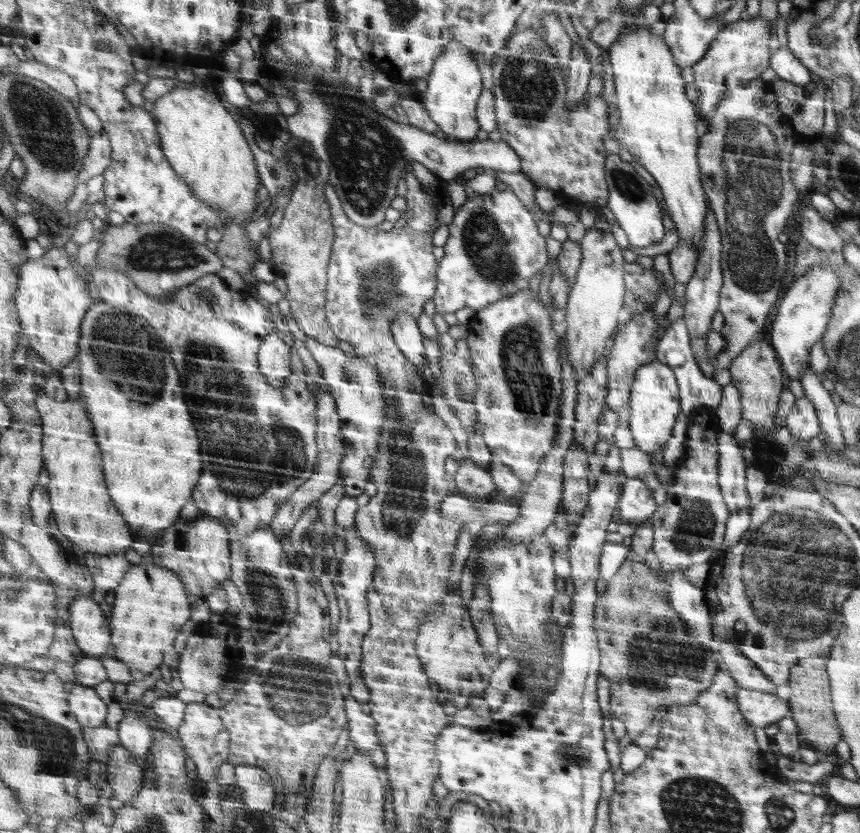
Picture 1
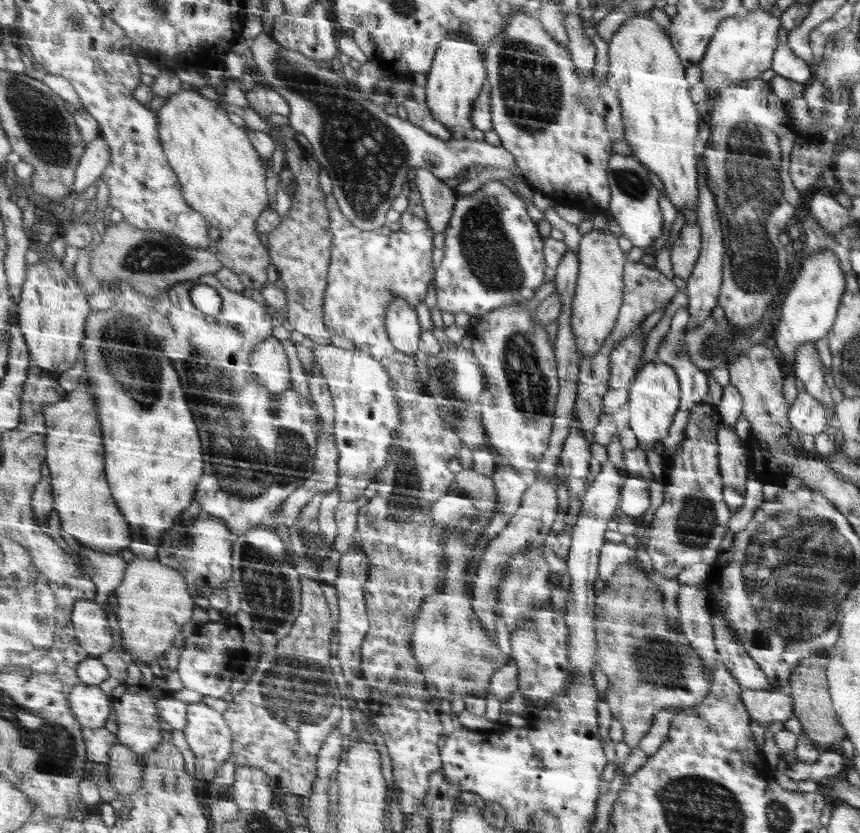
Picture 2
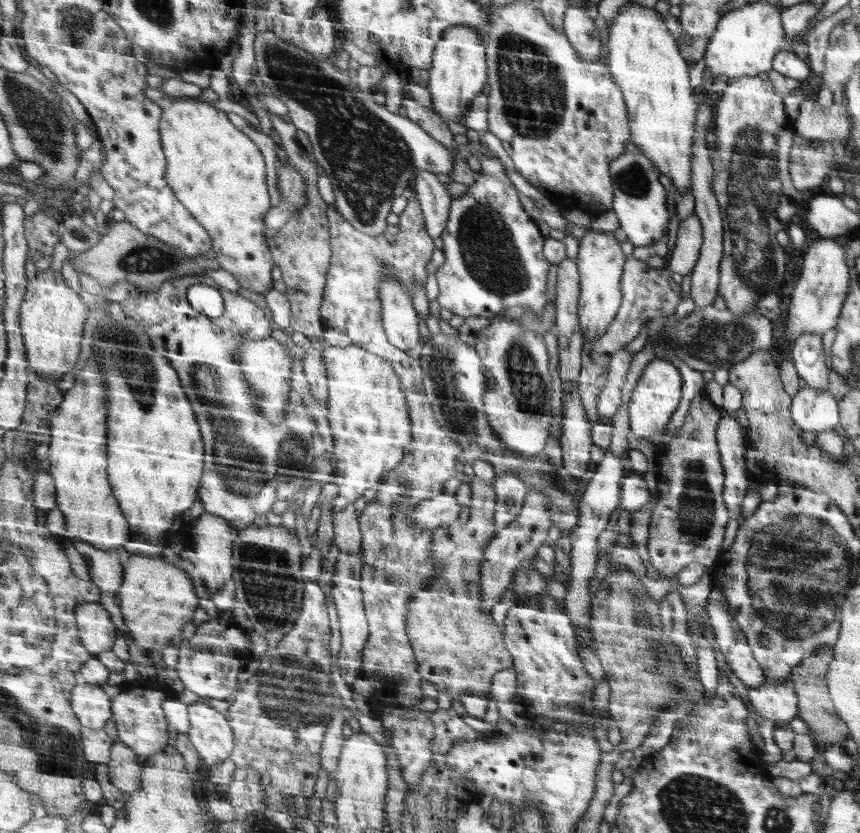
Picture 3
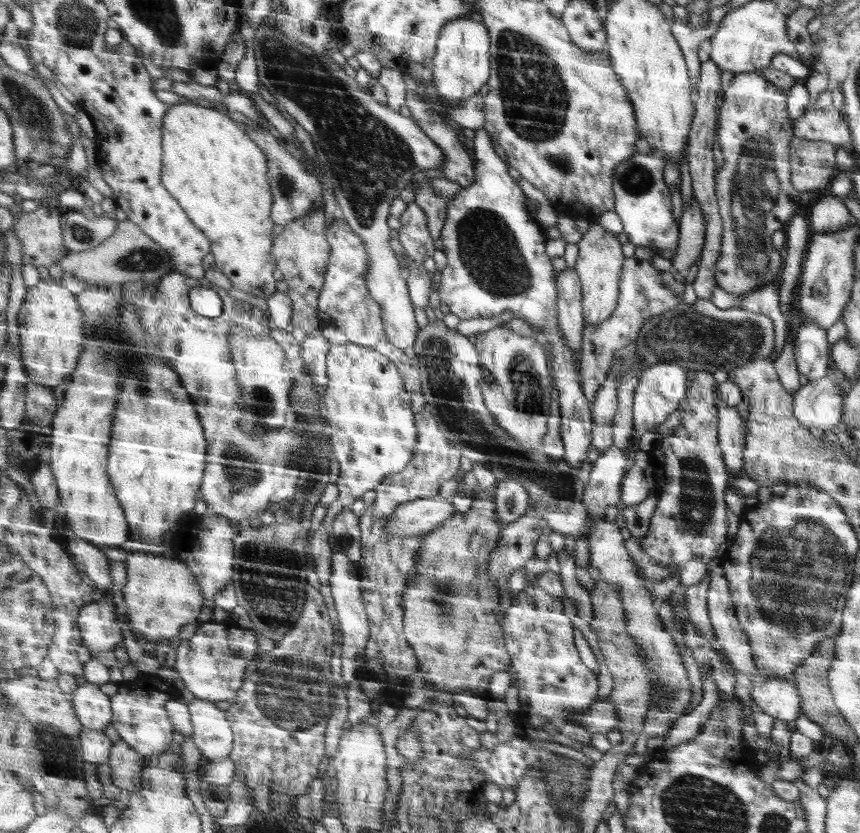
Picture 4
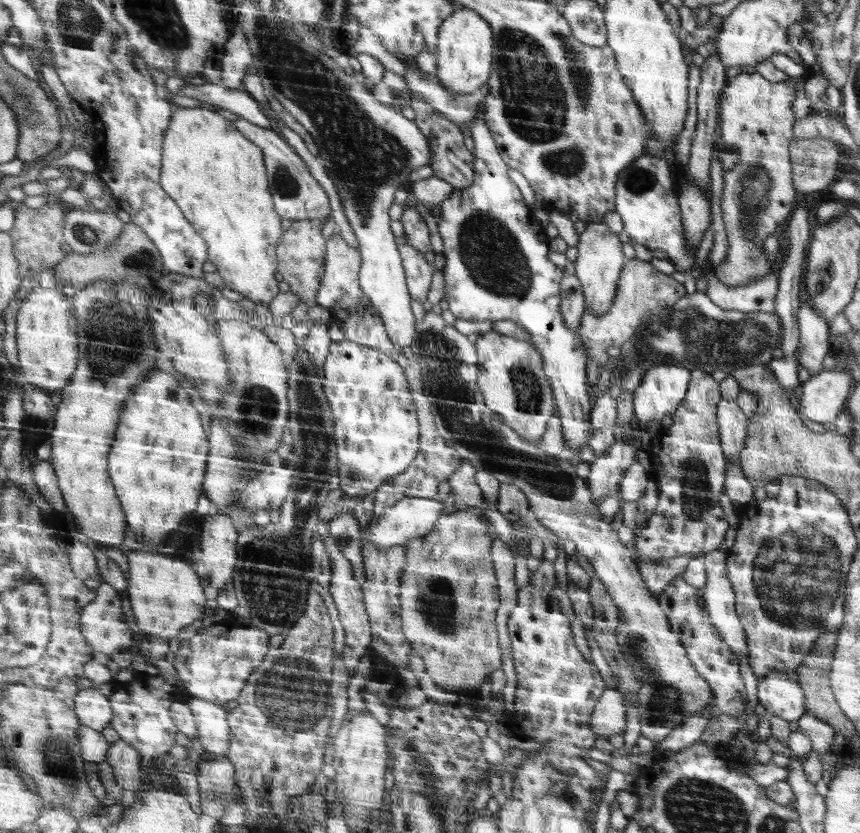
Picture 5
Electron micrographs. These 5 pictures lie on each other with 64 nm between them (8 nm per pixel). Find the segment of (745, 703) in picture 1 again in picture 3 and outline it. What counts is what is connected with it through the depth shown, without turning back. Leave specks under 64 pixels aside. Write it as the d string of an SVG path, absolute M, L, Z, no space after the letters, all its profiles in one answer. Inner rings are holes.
M789 680L785 684L763 682L757 688L749 688L747 698L755 714L771 718L775 722L791 722L799 716L797 692L793 692L793 684Z

